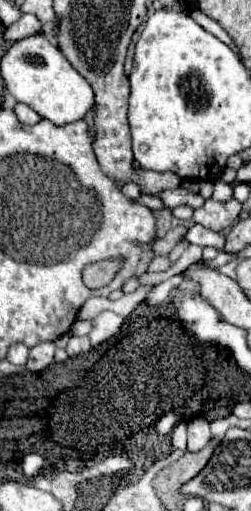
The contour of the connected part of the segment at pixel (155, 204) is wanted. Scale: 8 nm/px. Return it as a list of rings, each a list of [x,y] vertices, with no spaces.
[[[142,194],[140,198],[136,198],[134,202],[138,202],[138,204],[144,204],[146,208],[150,208],[152,212],[156,212],[156,210],[164,210],[166,208],[166,204],[158,198],[158,196],[148,196],[148,194]]]

